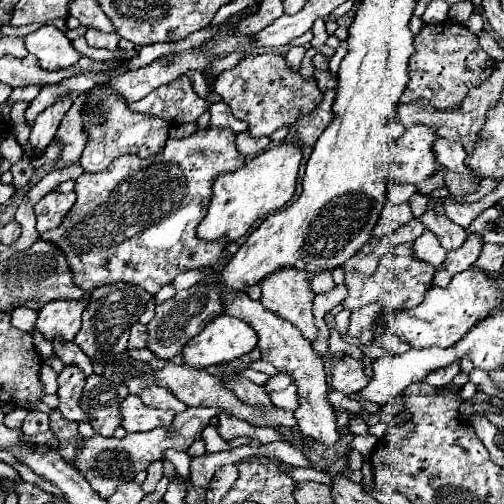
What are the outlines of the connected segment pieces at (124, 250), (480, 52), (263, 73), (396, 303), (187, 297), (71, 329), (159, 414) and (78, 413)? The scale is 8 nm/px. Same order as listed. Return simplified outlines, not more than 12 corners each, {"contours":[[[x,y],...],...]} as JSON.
{"contours":[[[232,129],[168,139],[80,175],[58,229],[86,295],[156,295],[212,267],[210,181],[240,169]],[[456,21],[414,35],[400,103],[458,111],[496,61]],[[250,55],[213,90],[270,135],[314,111],[316,81],[282,55]],[[396,245],[372,275],[346,271],[342,309],[382,309],[382,315],[412,309],[432,287],[434,267]],[[216,287],[156,307],[148,349],[170,361],[222,315]],[[86,297],[50,301],[38,311],[34,331],[52,341],[72,341]],[[128,395],[122,427],[128,433],[172,429],[174,413],[152,409]],[[66,367],[58,375],[60,413],[68,421],[90,423],[80,409],[84,373]]]}

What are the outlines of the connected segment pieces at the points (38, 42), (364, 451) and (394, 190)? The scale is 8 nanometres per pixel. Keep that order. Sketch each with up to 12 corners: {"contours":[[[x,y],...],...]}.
{"contours":[[[42,25],[26,49],[42,69],[74,67],[80,53],[64,31]],[[356,435],[352,447],[368,457],[378,445],[374,435]],[[388,183],[388,201],[404,203],[416,193],[416,185]]]}

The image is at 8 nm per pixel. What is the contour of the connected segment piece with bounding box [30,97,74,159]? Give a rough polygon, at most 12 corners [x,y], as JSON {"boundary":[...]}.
{"boundary":[[62,97],[36,117],[30,147],[36,159],[54,139],[72,99]]}

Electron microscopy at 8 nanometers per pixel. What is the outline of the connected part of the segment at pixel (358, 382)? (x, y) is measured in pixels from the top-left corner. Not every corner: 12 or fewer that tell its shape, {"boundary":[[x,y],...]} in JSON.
{"boundary":[[344,357],[332,367],[332,387],[358,393],[370,377],[362,361]]}

